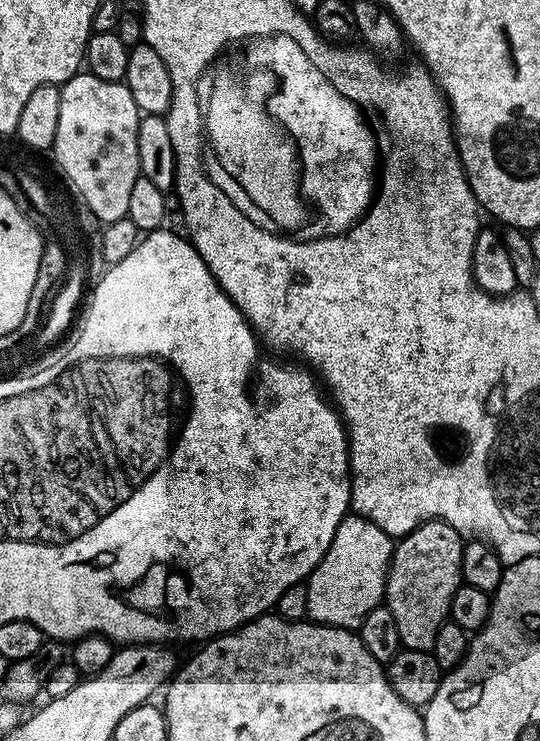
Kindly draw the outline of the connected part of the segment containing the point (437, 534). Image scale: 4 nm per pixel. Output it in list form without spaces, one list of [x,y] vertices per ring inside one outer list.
[[[429,520],[395,541],[384,600],[405,649],[428,650],[435,645],[436,631],[445,623],[452,596],[462,584],[460,563],[464,561],[465,547],[460,532],[442,520]]]

